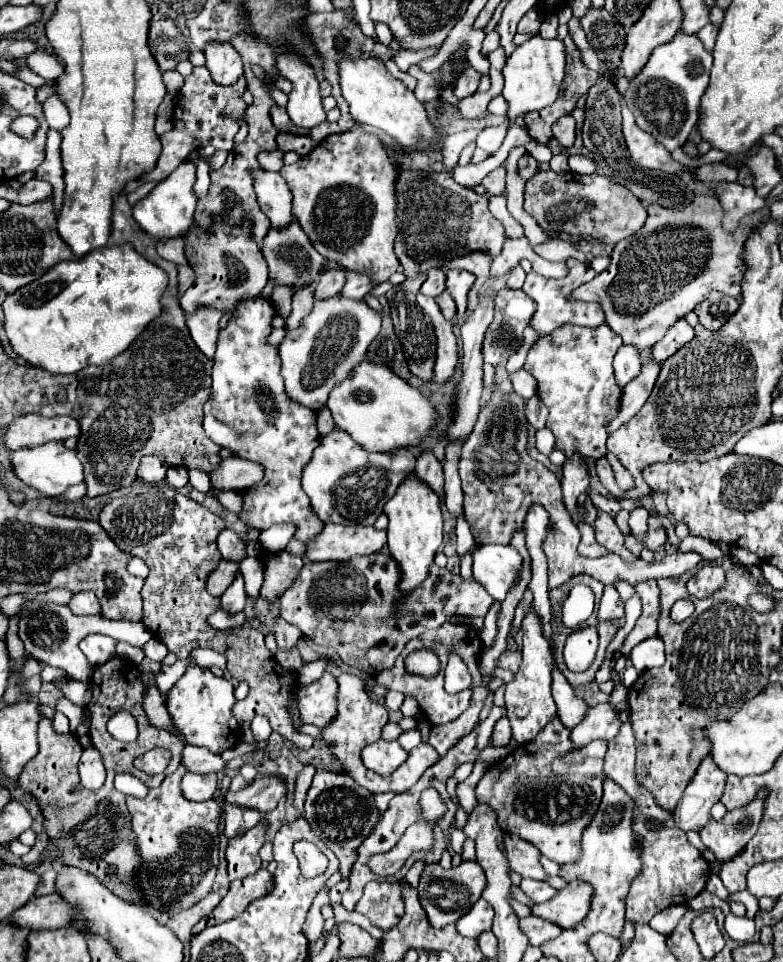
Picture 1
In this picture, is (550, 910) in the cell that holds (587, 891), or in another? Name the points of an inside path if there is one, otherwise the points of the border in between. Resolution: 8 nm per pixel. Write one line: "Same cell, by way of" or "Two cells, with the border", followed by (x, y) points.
Same cell, by way of (569, 906)

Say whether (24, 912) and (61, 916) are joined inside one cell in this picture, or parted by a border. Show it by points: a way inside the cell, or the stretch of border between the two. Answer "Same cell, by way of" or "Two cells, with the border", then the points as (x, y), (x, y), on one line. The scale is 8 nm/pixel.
Same cell, by way of (43, 922)

